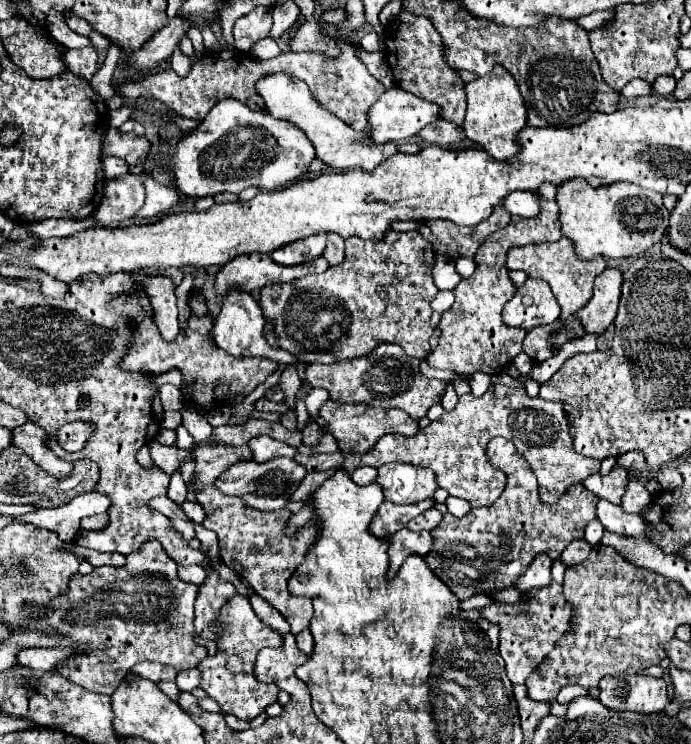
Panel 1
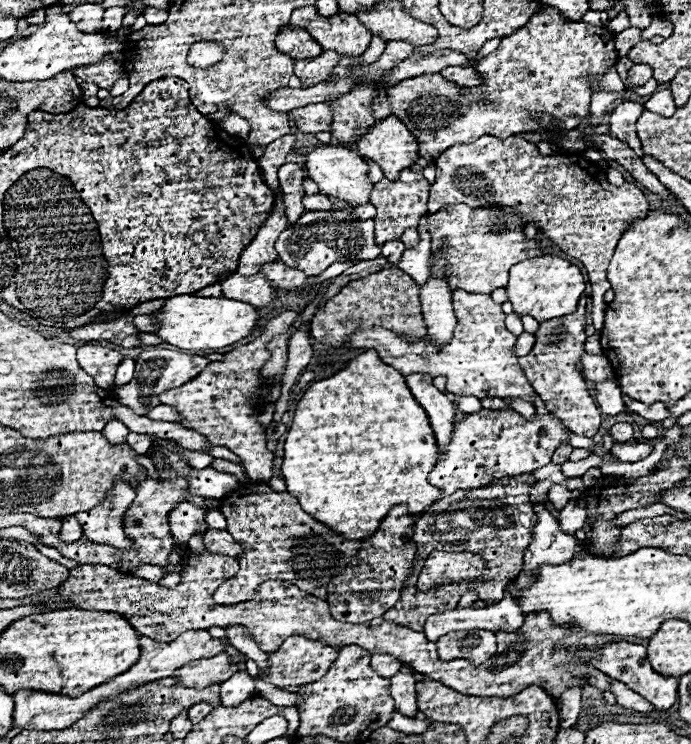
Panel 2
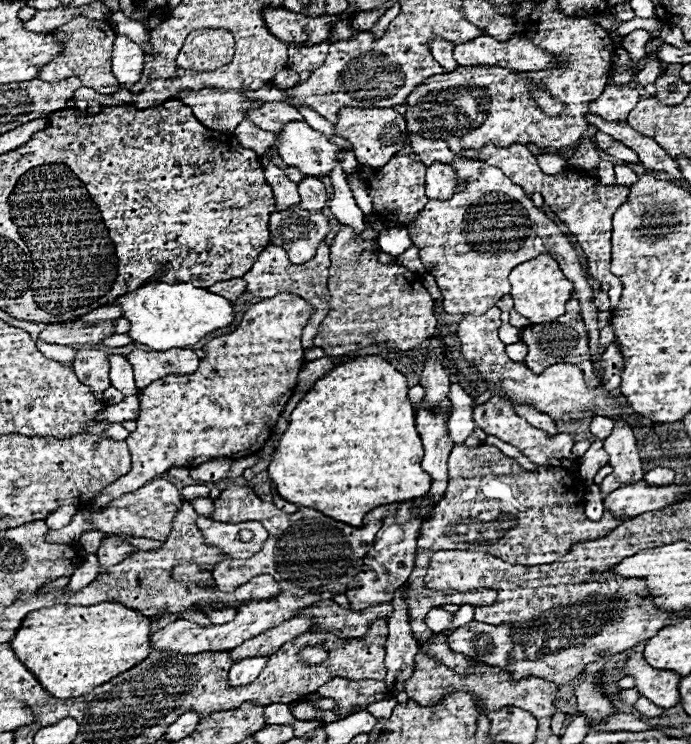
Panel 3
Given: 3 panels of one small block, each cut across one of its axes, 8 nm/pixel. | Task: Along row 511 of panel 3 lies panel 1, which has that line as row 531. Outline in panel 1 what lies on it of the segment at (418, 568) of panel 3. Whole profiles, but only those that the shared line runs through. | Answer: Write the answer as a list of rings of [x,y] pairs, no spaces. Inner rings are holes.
[[[490,440],[488,456],[496,468],[506,472],[506,490],[492,506],[472,508],[462,518],[444,514],[440,526],[432,532],[434,548],[426,556],[428,566],[456,592],[460,600],[480,592],[510,588],[536,554],[558,558],[572,540],[584,536],[586,524],[596,518],[598,500],[584,488],[584,484],[574,484],[556,504],[542,504],[536,476],[510,440]]]

